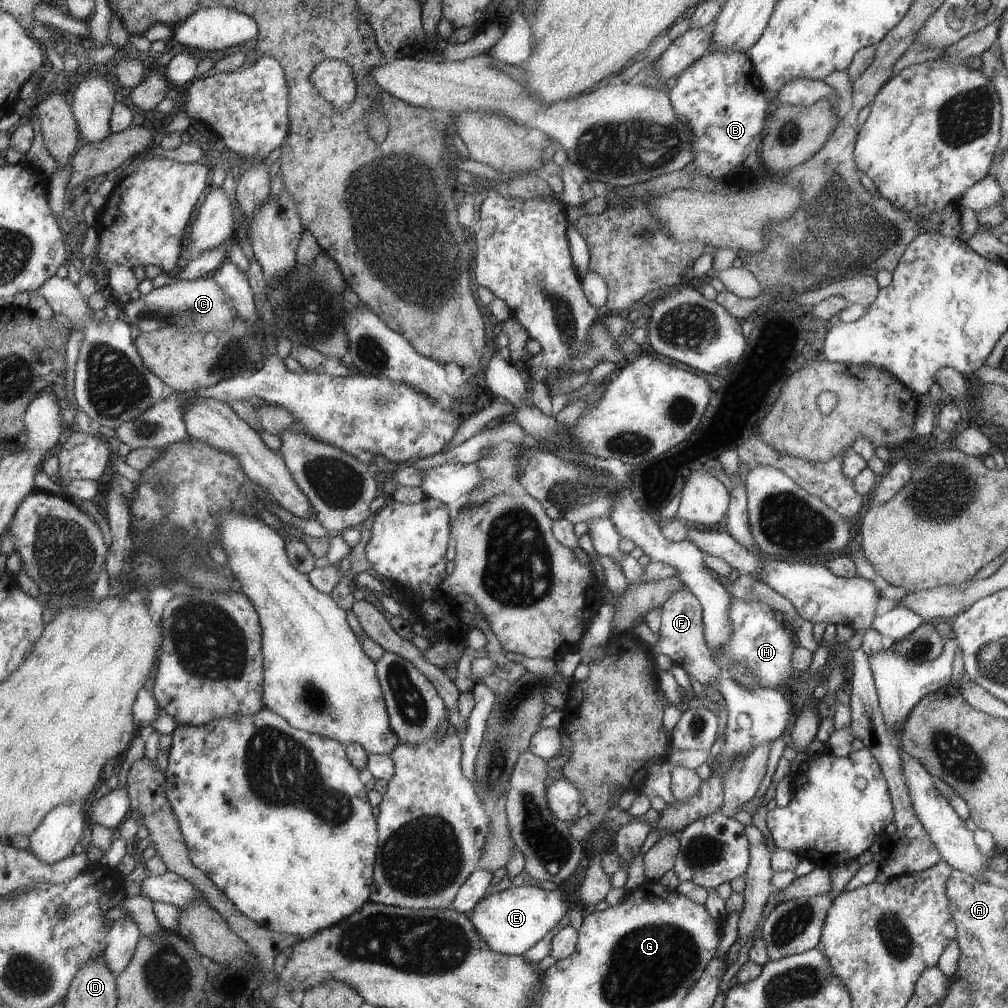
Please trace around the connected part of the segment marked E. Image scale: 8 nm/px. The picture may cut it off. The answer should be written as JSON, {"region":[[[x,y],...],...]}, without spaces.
{"region":[[[548,885],[512,886],[489,896],[485,894],[476,902],[468,919],[493,952],[521,955],[559,922],[561,915],[568,910],[568,899],[558,892],[556,886],[553,890]]]}

